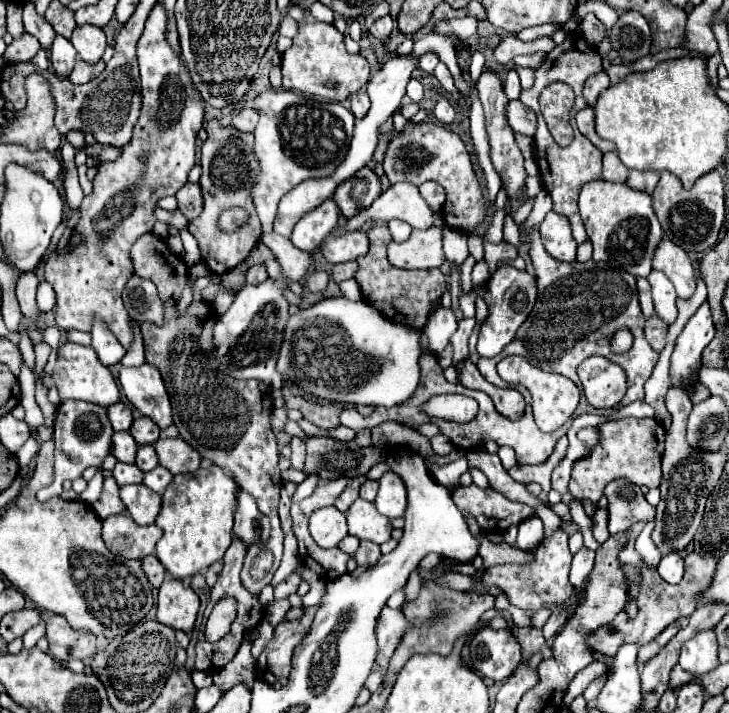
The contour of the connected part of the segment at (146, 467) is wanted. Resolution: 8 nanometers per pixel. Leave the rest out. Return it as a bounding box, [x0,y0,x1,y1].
[135,445,159,471]

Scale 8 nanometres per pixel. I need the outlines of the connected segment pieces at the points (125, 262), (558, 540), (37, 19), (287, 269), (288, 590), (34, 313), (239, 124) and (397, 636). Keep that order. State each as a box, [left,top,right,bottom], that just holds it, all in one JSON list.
[[45,3,203,349],[483,527,585,629],[23,5,55,49],[261,233,309,281],[275,573,301,601],[17,273,45,319],[231,107,259,131],[365,605,409,693]]

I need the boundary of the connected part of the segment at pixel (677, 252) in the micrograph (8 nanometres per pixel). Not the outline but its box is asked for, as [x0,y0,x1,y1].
[653,239,695,299]

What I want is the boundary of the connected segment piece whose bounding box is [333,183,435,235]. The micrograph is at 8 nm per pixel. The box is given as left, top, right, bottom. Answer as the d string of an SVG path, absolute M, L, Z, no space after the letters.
M395 183L385 193L381 193L371 207L361 211L357 217L349 219L343 229L335 229L333 235L341 235L347 231L357 231L367 219L373 221L391 221L401 219L407 221L415 229L427 229L433 225L435 213L419 195L419 189L411 183Z

